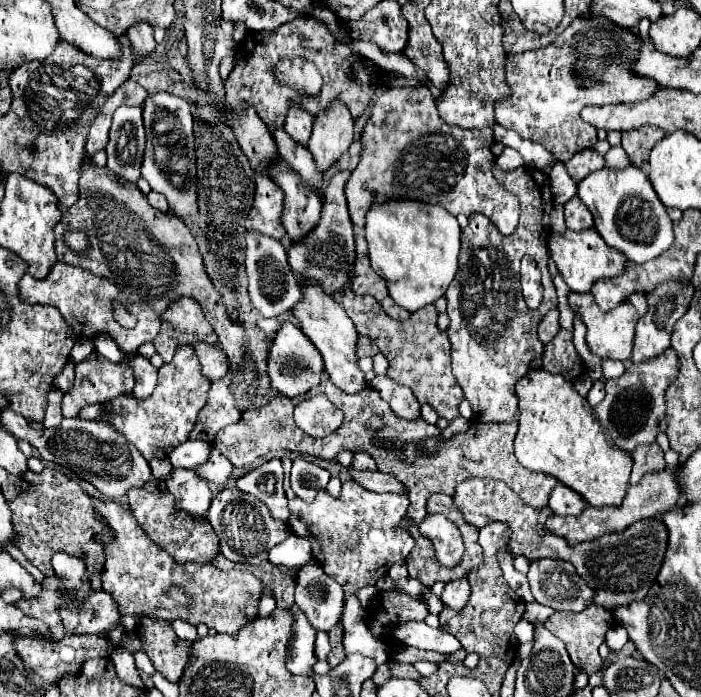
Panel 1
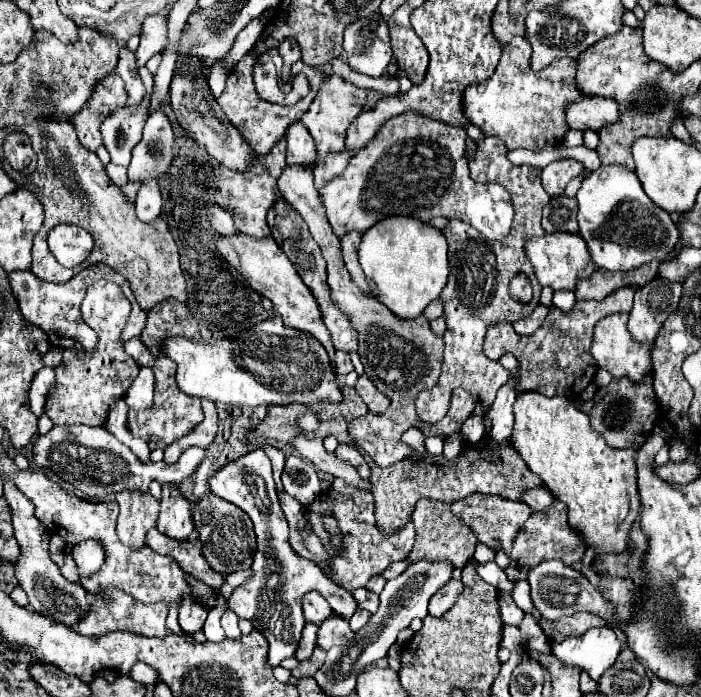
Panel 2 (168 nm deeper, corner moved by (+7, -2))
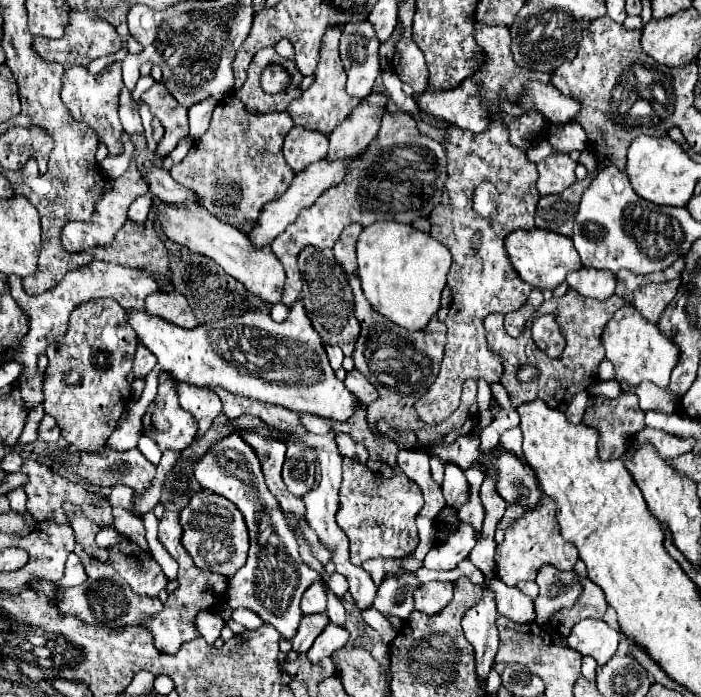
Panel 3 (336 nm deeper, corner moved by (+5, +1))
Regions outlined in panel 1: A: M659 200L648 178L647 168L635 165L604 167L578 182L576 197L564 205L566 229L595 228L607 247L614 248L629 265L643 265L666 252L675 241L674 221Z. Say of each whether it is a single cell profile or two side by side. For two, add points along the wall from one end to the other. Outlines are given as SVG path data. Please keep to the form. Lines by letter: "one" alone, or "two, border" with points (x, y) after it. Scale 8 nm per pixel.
A: two, border (576, 197), (590, 211), (594, 226)

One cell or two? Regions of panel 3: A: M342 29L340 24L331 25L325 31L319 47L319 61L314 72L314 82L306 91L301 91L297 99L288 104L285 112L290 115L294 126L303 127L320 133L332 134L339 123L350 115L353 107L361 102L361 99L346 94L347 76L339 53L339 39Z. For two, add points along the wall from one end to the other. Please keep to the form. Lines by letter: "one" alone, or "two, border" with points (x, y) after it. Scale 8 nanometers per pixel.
A: one

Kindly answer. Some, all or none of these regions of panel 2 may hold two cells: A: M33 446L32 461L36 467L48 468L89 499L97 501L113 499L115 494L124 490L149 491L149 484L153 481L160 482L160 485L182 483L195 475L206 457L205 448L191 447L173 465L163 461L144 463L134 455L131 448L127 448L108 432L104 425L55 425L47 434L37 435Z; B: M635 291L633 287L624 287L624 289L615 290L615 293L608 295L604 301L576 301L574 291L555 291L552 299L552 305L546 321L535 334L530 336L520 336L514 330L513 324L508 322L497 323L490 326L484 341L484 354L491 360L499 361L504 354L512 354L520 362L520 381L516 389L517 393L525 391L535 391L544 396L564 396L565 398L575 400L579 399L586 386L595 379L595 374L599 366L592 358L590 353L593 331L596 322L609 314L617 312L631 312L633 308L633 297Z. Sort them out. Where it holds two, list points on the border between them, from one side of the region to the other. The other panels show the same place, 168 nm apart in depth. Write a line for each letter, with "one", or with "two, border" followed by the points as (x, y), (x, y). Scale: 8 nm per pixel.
A: one
B: two, border (577, 301), (570, 311), (564, 311), (558, 307), (555, 308)

